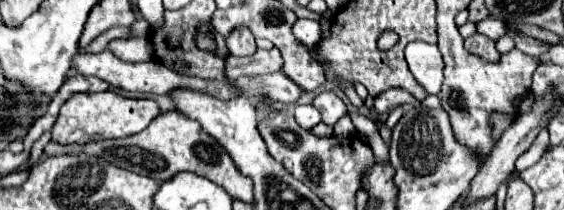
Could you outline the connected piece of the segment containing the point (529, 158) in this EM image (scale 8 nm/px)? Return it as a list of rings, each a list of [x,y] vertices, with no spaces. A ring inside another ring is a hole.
[[[542,128],[540,134],[538,134],[538,138],[536,138],[536,140],[532,142],[532,146],[524,152],[524,170],[530,168],[530,166],[534,166],[534,164],[542,158],[546,146],[548,146],[548,128]]]

